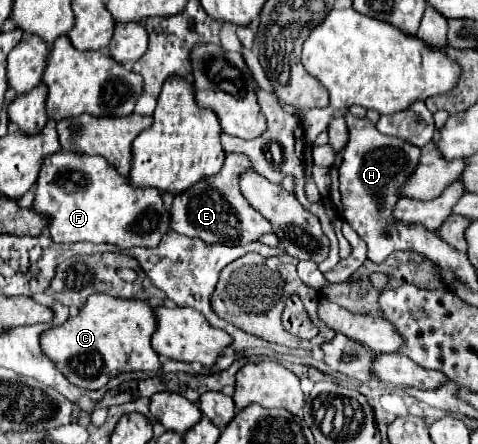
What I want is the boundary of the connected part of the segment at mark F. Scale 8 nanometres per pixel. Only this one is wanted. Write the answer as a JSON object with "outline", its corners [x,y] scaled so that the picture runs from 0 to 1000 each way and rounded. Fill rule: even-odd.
{"outline":[[[119,342],[90,360],[69,473],[103,491],[103,523],[111,545],[195,545],[195,550],[236,550],[245,559],[278,559],[278,554],[308,554],[320,559],[333,550],[341,527],[354,518],[354,477],[341,468],[337,437],[328,428],[278,428],[262,396],[245,392],[245,383],[207,351],[182,347],[149,347],[149,342]]]}

